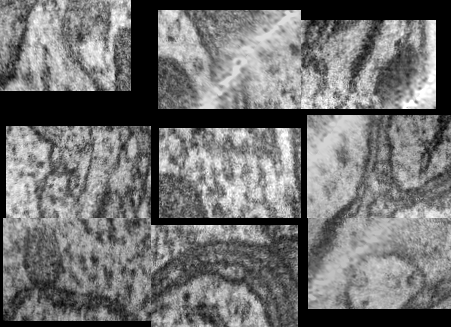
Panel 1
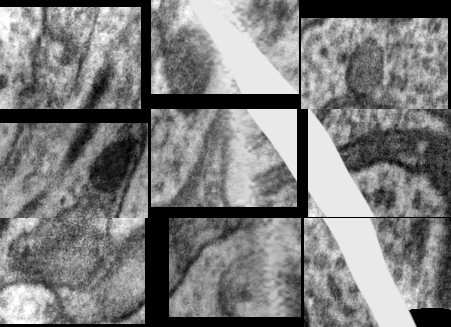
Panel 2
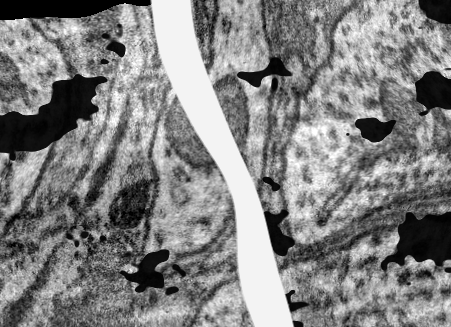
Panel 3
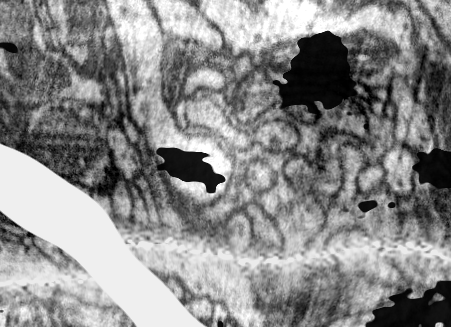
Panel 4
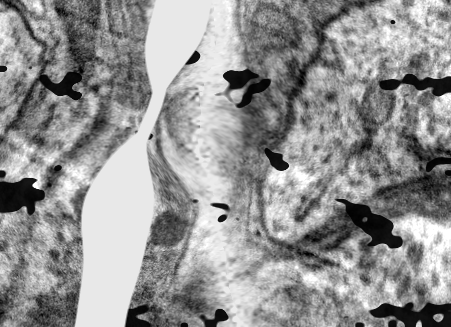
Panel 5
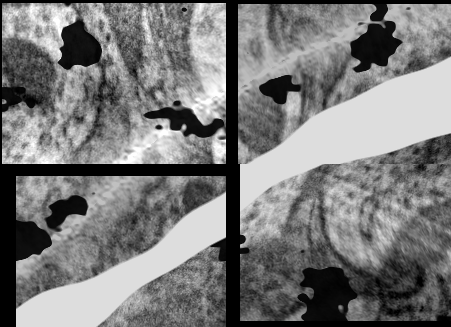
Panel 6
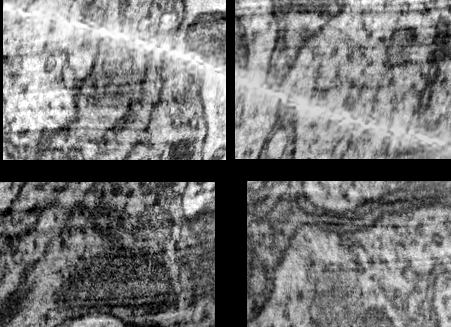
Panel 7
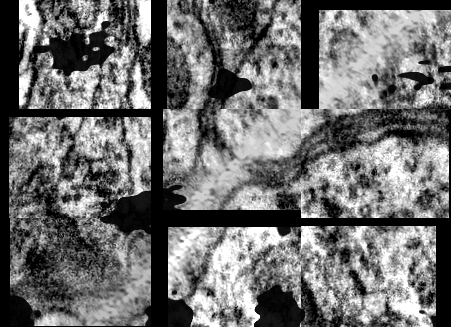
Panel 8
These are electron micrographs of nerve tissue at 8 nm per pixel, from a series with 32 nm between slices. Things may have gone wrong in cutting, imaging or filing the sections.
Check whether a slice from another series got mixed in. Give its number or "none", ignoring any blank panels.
4

